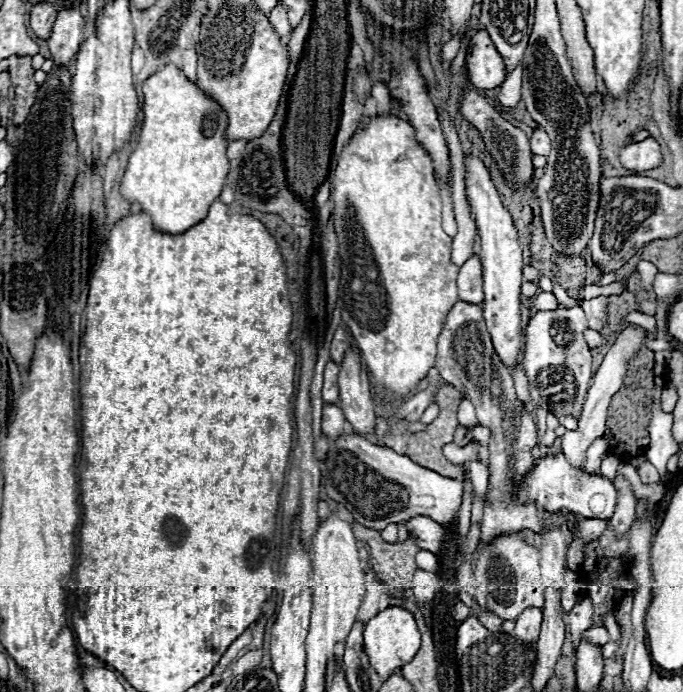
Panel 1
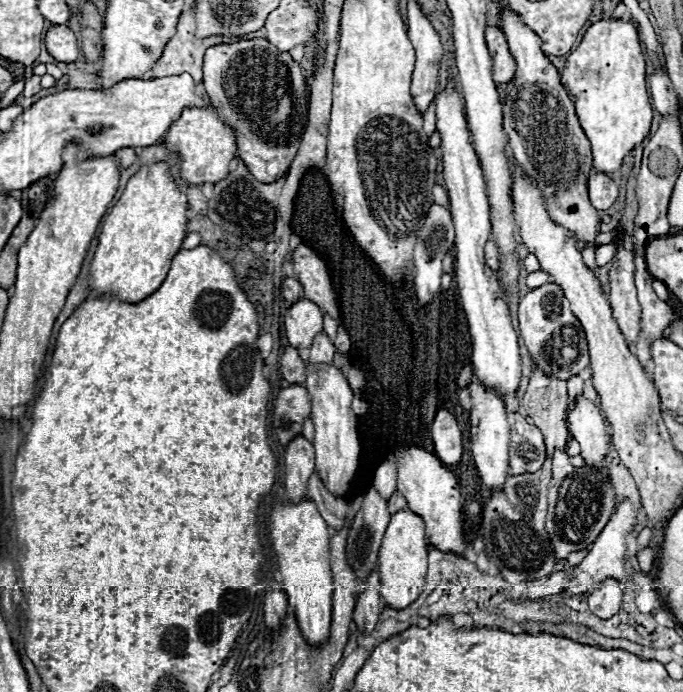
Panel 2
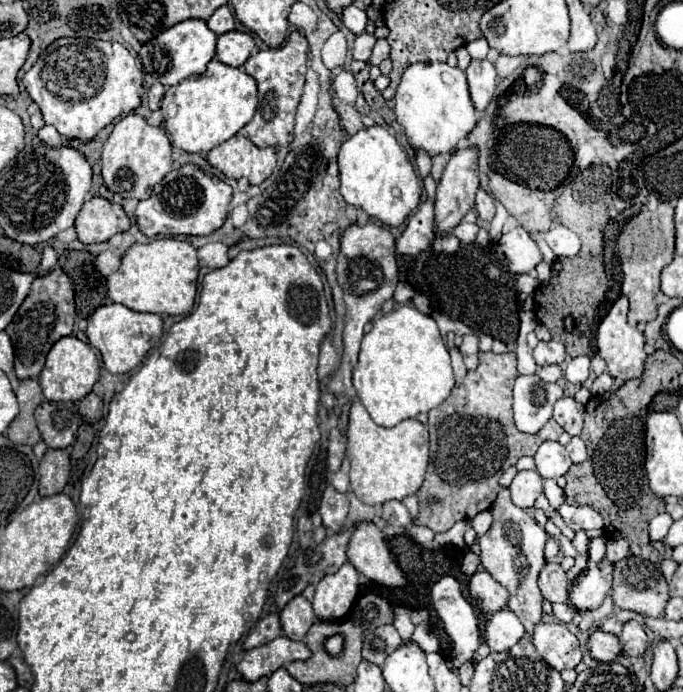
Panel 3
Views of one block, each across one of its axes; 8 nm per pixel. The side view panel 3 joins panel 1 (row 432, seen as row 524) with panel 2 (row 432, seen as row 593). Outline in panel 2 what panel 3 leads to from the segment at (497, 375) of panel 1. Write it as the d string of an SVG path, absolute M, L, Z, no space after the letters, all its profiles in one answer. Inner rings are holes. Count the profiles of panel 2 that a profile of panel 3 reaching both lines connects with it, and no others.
M508 414L510 424L510 474L526 474L542 468L546 460L542 432L536 426L526 424L524 416Z

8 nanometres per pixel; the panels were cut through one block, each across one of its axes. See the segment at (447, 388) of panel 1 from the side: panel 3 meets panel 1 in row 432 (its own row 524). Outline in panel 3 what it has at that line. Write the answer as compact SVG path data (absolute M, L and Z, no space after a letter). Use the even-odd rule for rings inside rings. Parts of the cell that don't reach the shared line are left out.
M480 352L478 354L478 368L470 370L462 382L462 386L454 388L446 402L438 408L428 412L428 430L430 430L430 462L426 470L426 480L418 490L418 504L420 514L414 518L414 524L428 526L434 532L450 530L458 520L472 520L478 512L490 510L496 494L502 490L498 484L502 472L518 462L522 456L534 456L538 446L544 440L558 440L562 428L556 420L550 420L538 434L522 434L512 420L512 386L518 376L516 370L516 354L494 354L494 352ZM436 496L440 502L436 506L428 504L428 498Z

